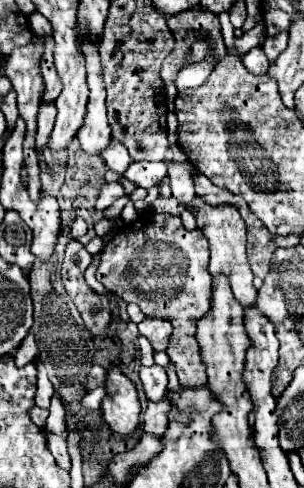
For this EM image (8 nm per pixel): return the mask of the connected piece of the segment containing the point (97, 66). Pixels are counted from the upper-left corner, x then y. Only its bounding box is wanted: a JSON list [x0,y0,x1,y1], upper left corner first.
[77,46,111,156]

